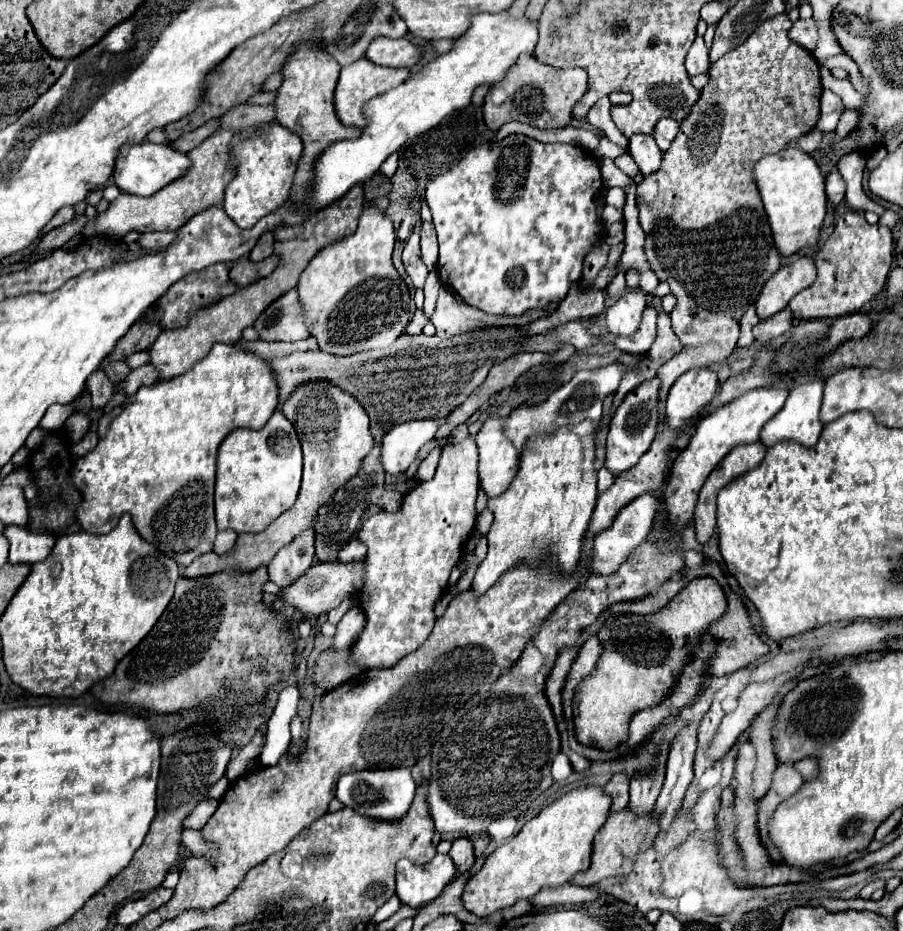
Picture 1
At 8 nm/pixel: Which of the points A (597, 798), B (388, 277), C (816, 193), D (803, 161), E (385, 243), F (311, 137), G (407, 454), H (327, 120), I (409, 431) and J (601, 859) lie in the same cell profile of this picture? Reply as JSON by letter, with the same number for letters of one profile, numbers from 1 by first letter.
{"A":1,"B":2,"C":3,"D":3,"E":2,"F":4,"G":5,"H":4,"I":5,"J":6}

